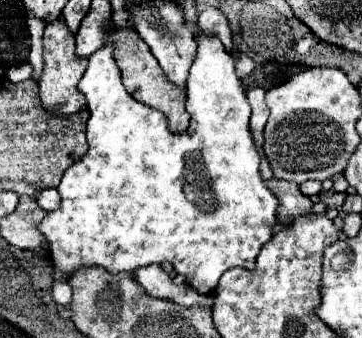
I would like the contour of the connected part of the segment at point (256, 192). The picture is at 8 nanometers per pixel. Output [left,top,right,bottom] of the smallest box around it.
[40,33,278,295]

